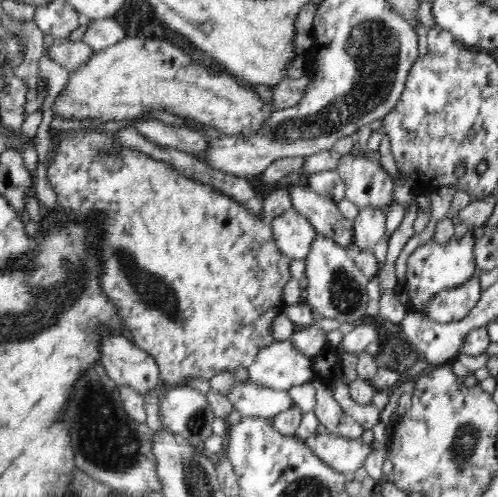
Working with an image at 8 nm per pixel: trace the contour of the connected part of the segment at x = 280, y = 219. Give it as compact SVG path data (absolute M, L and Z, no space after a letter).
M292 208L280 214L270 225L282 254L291 259L304 259L309 254L316 232L313 224L298 210Z

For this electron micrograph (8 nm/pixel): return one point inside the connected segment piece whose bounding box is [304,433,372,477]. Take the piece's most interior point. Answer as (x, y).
(345, 455)

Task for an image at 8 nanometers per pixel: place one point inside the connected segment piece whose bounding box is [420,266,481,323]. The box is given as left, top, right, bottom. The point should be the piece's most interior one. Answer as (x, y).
(451, 305)

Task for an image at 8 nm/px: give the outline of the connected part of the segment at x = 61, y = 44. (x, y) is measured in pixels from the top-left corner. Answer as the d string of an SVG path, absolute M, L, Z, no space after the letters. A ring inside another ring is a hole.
M68 38L54 39L51 47L48 48L48 55L52 61L74 72L78 70L78 66L84 66L94 56L94 50L84 41L73 42Z

